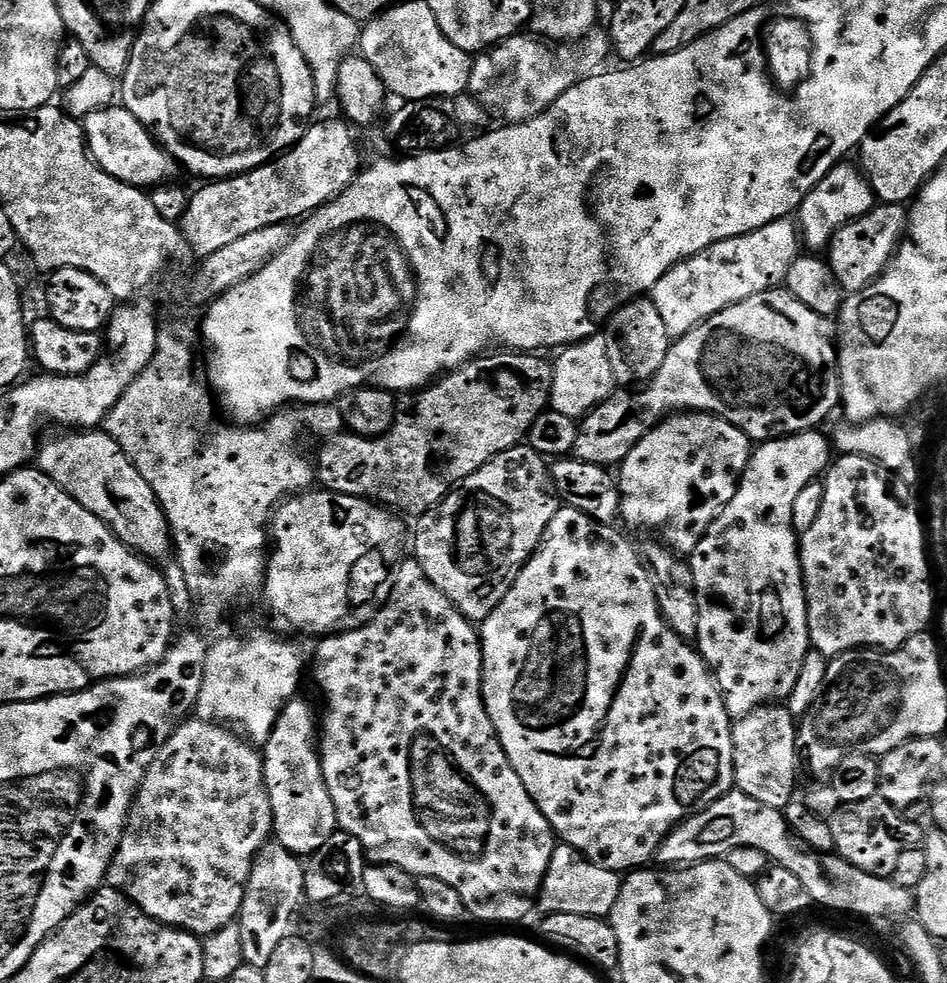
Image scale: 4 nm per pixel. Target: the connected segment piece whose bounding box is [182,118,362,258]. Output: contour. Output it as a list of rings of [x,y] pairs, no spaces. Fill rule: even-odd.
[[[317,119],[304,129],[304,137],[295,146],[280,153],[269,164],[263,164],[249,172],[241,172],[239,176],[205,183],[205,188],[193,191],[192,201],[182,221],[182,236],[187,247],[189,244],[197,252],[197,257],[203,258],[214,254],[214,250],[222,250],[222,246],[235,242],[237,238],[246,238],[246,234],[251,234],[254,230],[263,230],[265,226],[275,224],[288,224],[292,220],[303,221],[330,201],[337,200],[356,181],[362,168],[360,148],[356,145],[355,134],[352,133],[353,125],[347,119],[339,119]]]

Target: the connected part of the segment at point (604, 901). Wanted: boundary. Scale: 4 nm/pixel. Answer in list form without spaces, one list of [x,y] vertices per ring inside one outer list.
[[[557,843],[550,858],[550,866],[538,893],[538,908],[547,914],[586,914],[587,916],[611,917],[614,902],[618,902],[621,873],[611,872],[590,862],[569,844]]]

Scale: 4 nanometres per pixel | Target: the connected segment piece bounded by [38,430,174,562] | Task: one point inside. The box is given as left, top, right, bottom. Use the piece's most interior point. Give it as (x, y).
(88, 464)

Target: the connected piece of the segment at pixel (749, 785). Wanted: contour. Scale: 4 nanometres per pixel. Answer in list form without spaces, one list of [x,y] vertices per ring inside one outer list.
[[[779,703],[764,704],[761,708],[750,710],[746,718],[735,721],[732,726],[732,749],[734,750],[734,788],[735,791],[762,802],[762,806],[783,810],[797,795],[796,775],[802,772],[800,747],[796,741],[797,717],[787,706]]]

